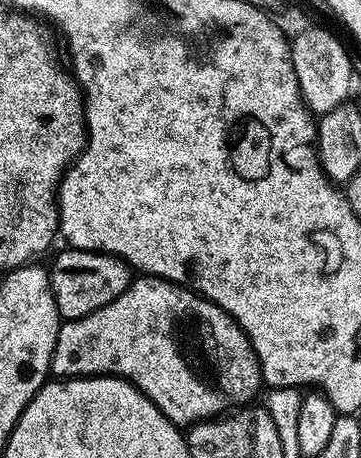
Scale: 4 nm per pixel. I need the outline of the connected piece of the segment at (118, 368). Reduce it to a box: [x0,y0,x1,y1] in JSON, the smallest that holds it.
[51,274,262,425]

